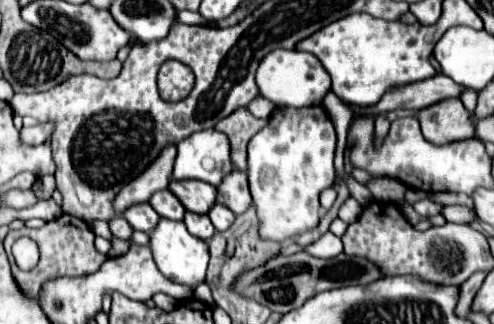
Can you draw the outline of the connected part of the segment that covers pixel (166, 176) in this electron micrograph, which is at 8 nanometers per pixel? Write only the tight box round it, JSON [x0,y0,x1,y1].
[114,146,176,216]

